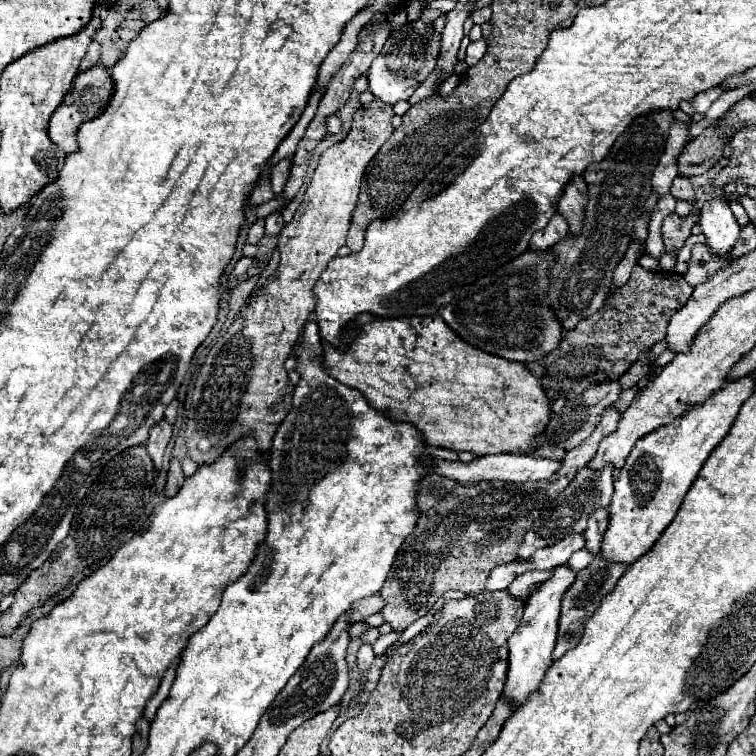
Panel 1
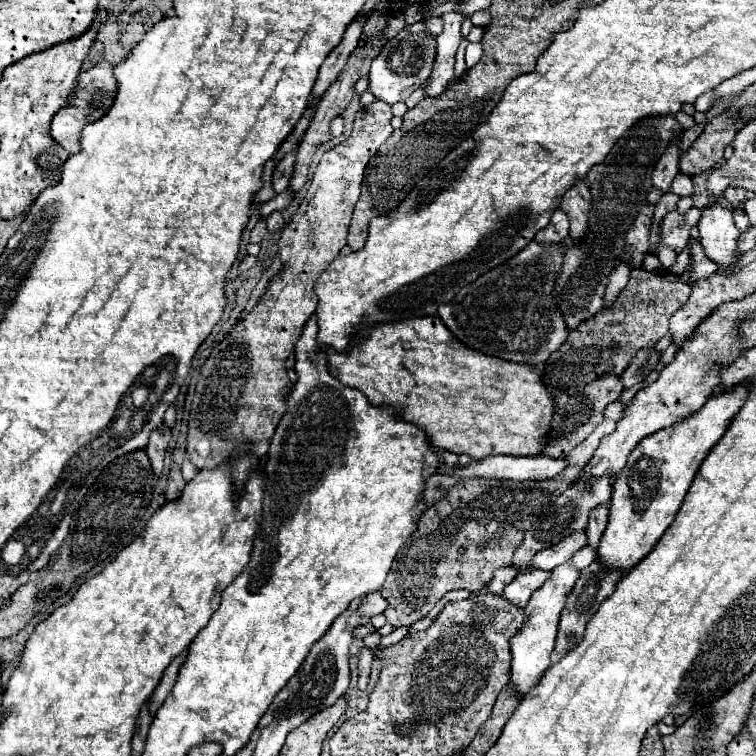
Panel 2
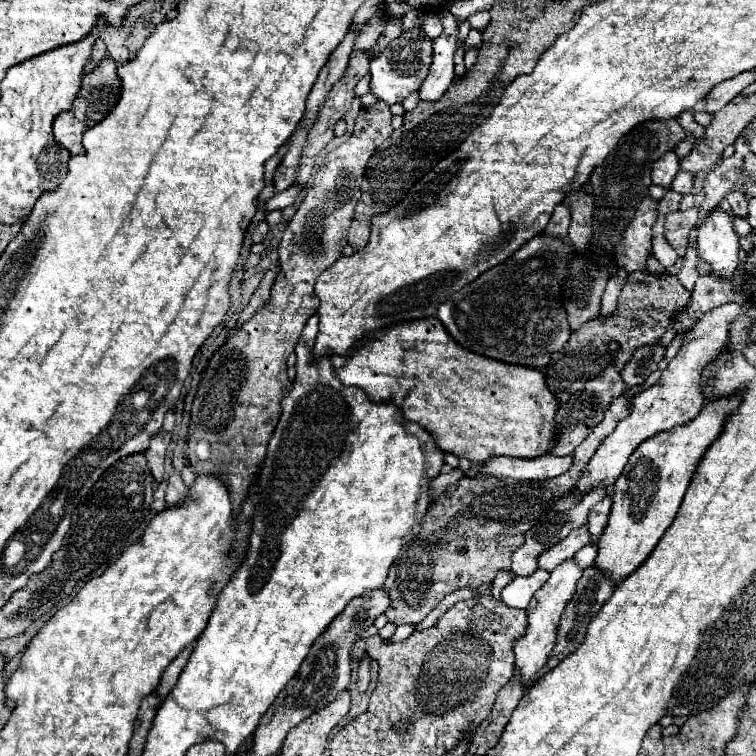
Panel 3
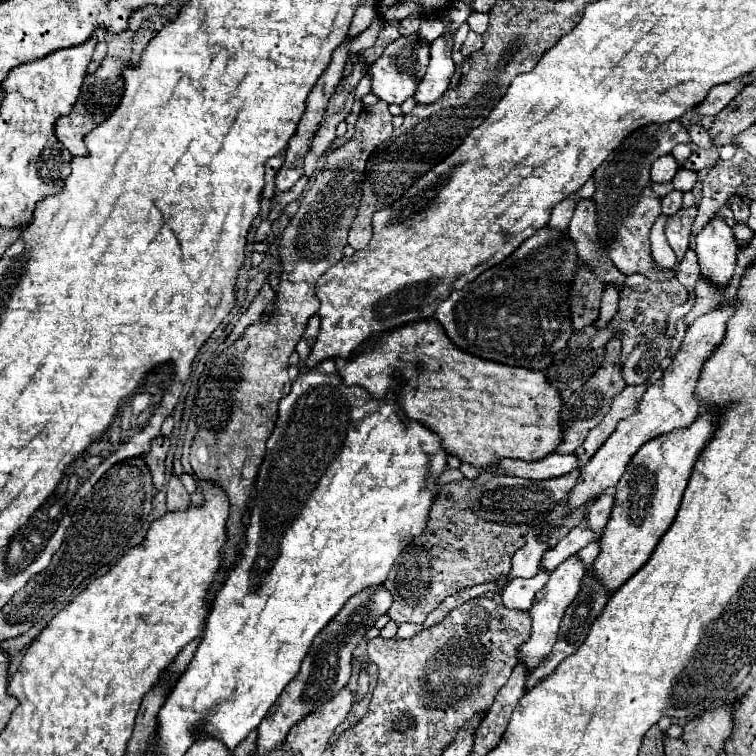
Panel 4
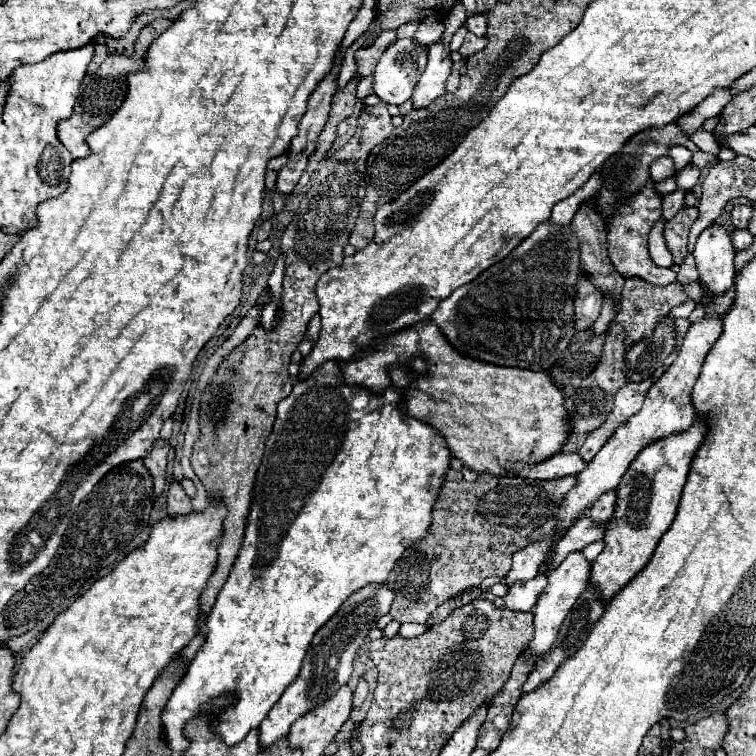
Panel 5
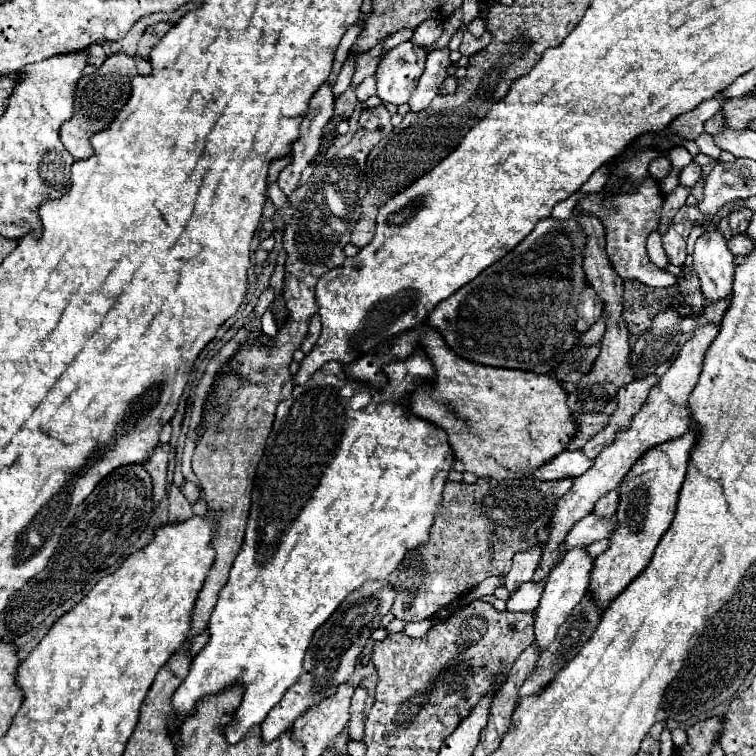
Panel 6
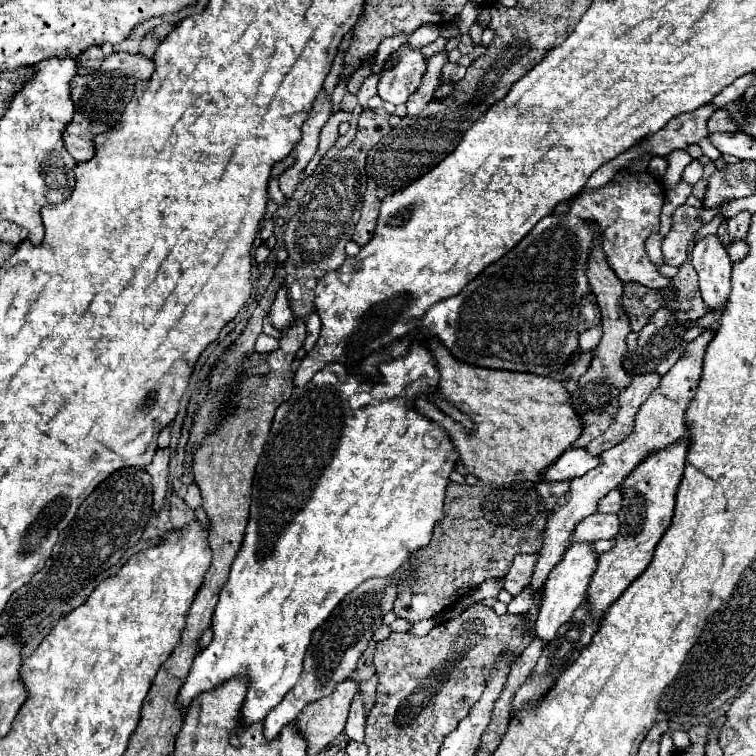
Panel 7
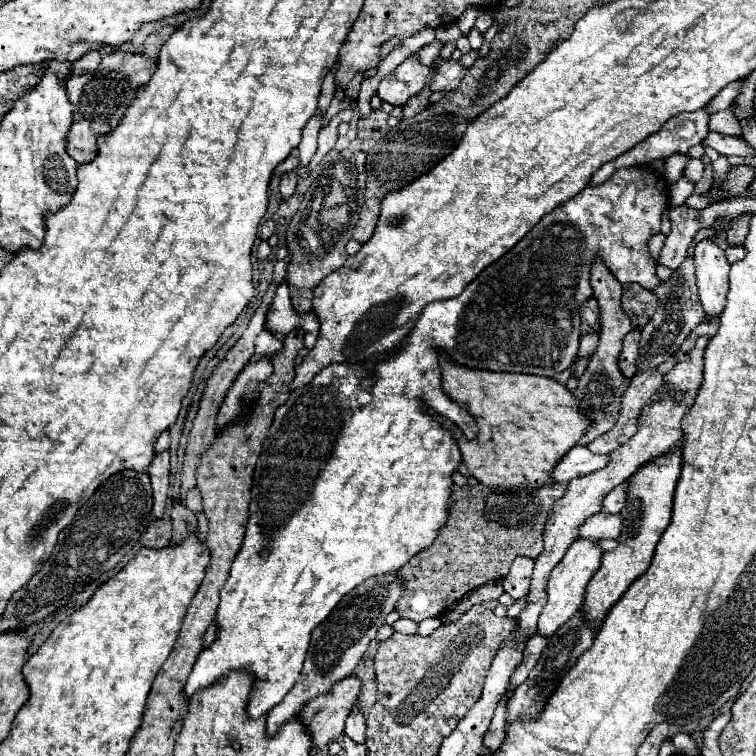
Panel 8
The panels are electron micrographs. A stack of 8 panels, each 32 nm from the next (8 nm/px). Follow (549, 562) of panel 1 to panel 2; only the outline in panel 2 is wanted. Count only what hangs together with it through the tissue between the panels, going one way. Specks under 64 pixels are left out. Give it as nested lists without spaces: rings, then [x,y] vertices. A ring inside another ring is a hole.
[[[574,532],[570,536],[566,536],[564,540],[560,540],[558,544],[554,544],[552,548],[542,550],[542,570],[552,570],[564,562],[570,560],[570,556],[586,546],[586,532]]]

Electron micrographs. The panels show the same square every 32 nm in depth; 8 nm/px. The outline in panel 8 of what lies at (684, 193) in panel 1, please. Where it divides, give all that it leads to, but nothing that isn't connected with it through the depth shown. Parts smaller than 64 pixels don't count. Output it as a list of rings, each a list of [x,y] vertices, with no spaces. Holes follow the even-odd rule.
[[[690,160],[686,170],[684,170],[684,176],[690,180],[690,182],[698,182],[702,178],[702,172],[704,172],[704,164],[700,160]]]

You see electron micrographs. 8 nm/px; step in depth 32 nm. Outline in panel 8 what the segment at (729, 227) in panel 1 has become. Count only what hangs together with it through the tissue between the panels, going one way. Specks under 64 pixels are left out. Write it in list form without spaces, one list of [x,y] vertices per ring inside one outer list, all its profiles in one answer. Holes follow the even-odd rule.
[[[704,238],[694,248],[694,266],[704,312],[706,316],[718,316],[724,310],[730,288],[730,264],[726,260],[726,252],[716,244],[714,238]]]

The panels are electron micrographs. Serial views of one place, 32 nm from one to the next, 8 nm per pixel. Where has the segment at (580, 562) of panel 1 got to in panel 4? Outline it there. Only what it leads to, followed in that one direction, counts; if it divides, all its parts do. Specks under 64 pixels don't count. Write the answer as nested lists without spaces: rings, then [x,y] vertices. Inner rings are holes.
[[[592,542],[592,544],[588,544],[586,548],[582,548],[576,556],[580,558],[580,562],[582,562],[584,566],[590,566],[590,564],[596,560],[598,552],[600,552],[600,544],[598,544],[598,542]]]

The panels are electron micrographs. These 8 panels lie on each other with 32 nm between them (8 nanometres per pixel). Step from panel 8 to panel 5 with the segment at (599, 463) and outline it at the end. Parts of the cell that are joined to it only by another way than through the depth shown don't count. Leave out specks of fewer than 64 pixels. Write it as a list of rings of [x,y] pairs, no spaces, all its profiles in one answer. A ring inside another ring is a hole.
[[[558,452],[542,460],[542,464],[532,464],[530,468],[518,462],[518,466],[514,466],[514,474],[522,478],[534,478],[534,480],[554,480],[568,474],[580,474],[582,468],[586,468],[586,462],[576,452],[572,454]]]

